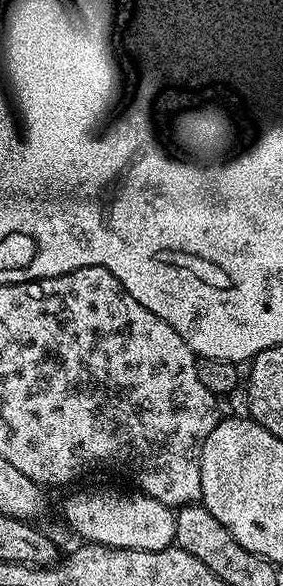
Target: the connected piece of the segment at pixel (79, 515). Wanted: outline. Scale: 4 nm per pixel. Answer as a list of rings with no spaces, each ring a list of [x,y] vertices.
[[[95,490],[92,494],[75,494],[63,506],[63,514],[67,522],[80,534],[82,541],[97,546],[112,546],[118,550],[165,550],[175,540],[176,511],[172,507],[161,504],[161,500],[153,500],[148,494],[134,492],[122,494],[119,490]]]

